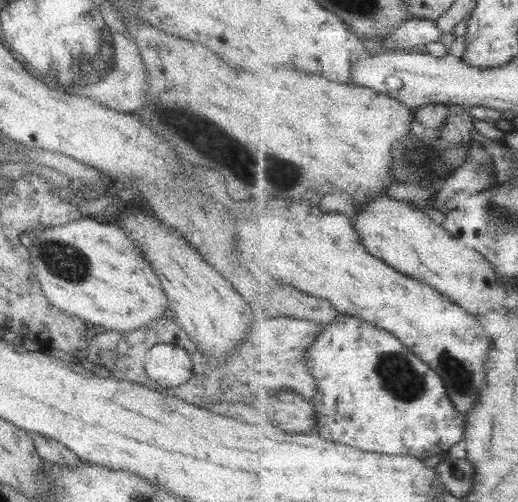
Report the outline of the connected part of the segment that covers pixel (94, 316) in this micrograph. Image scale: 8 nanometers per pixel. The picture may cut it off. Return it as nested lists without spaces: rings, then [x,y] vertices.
[[[80,217],[74,221],[66,222],[61,225],[49,227],[49,228],[37,228],[30,236],[30,248],[28,250],[28,256],[30,256],[30,264],[32,264],[32,270],[34,270],[34,276],[40,284],[40,290],[43,295],[48,299],[49,303],[60,309],[62,312],[72,317],[80,318],[86,323],[92,323],[92,325],[102,325],[105,330],[111,330],[116,332],[131,331],[142,328],[155,319],[163,317],[165,309],[169,309],[168,300],[166,300],[165,294],[160,289],[160,283],[158,283],[158,277],[154,275],[154,271],[150,269],[150,265],[144,261],[144,256],[140,254],[138,246],[134,244],[134,240],[130,236],[126,236],[126,232],[118,226],[116,222],[111,220],[102,220],[98,217]]]

